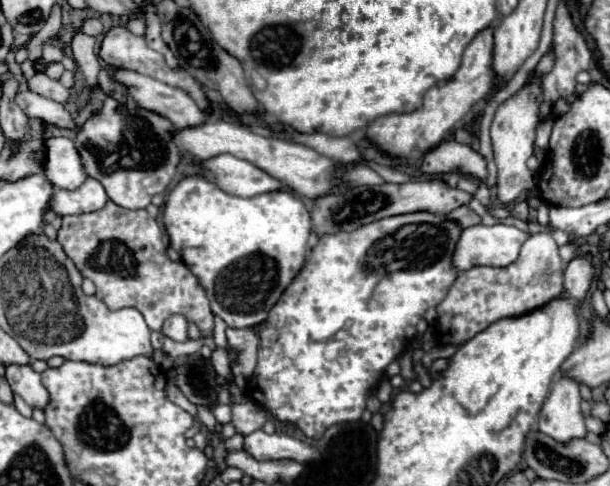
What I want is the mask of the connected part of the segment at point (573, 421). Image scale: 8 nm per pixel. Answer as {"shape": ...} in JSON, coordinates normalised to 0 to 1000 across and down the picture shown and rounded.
{"shape":[[[923,767],[910,776],[903,809],[884,850],[884,887],[923,912],[939,899],[959,899],[962,883],[952,854],[949,788],[943,780]]]}

